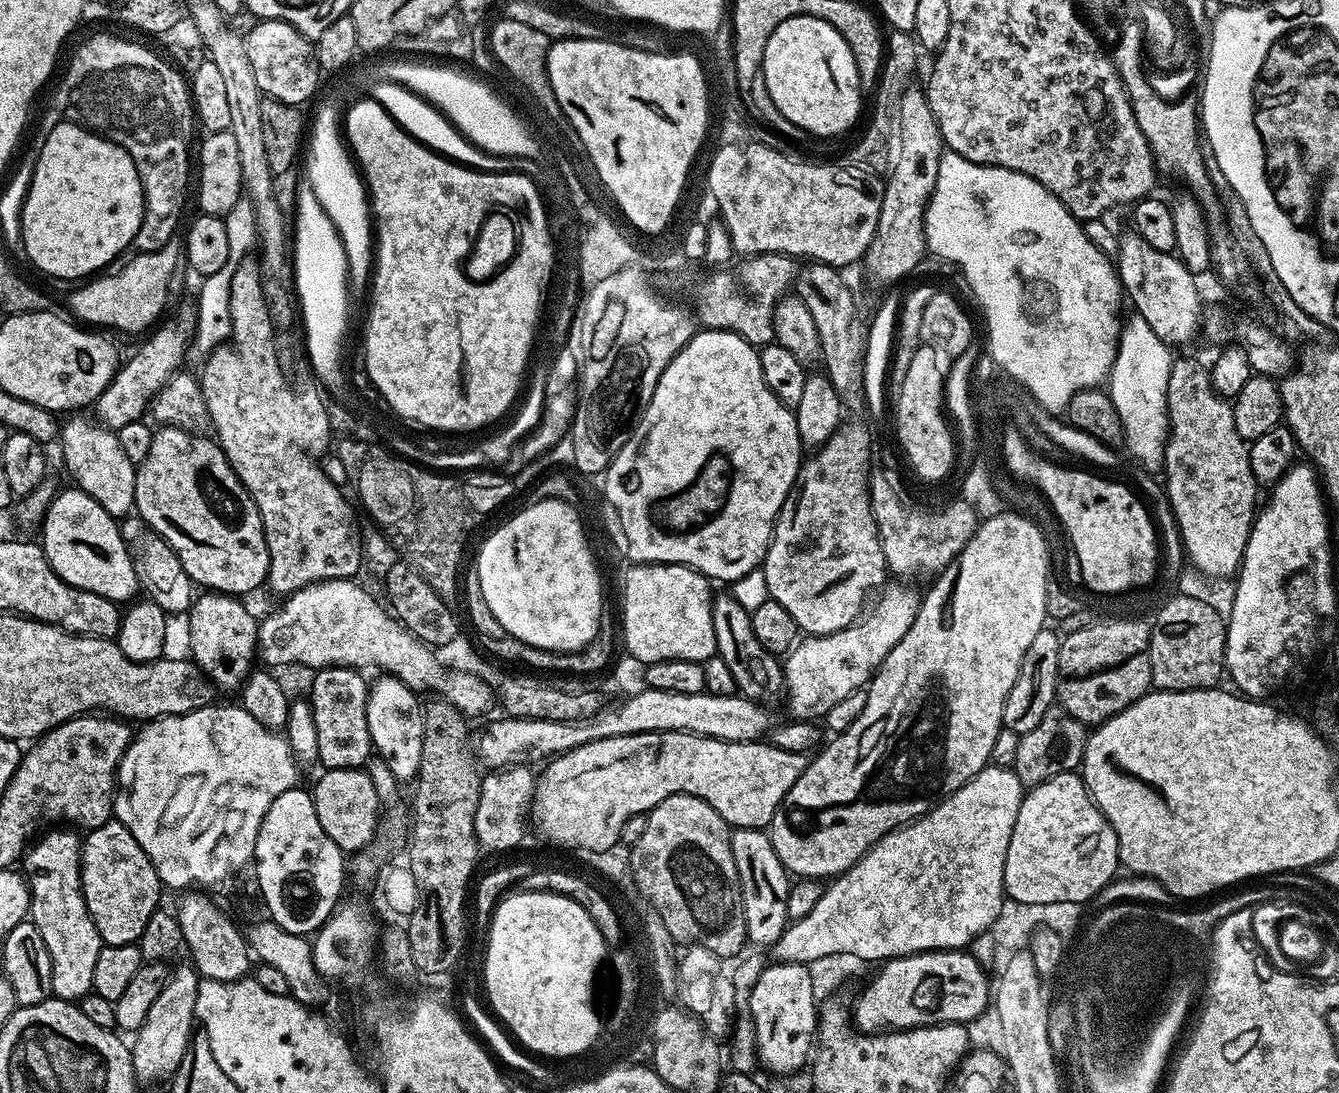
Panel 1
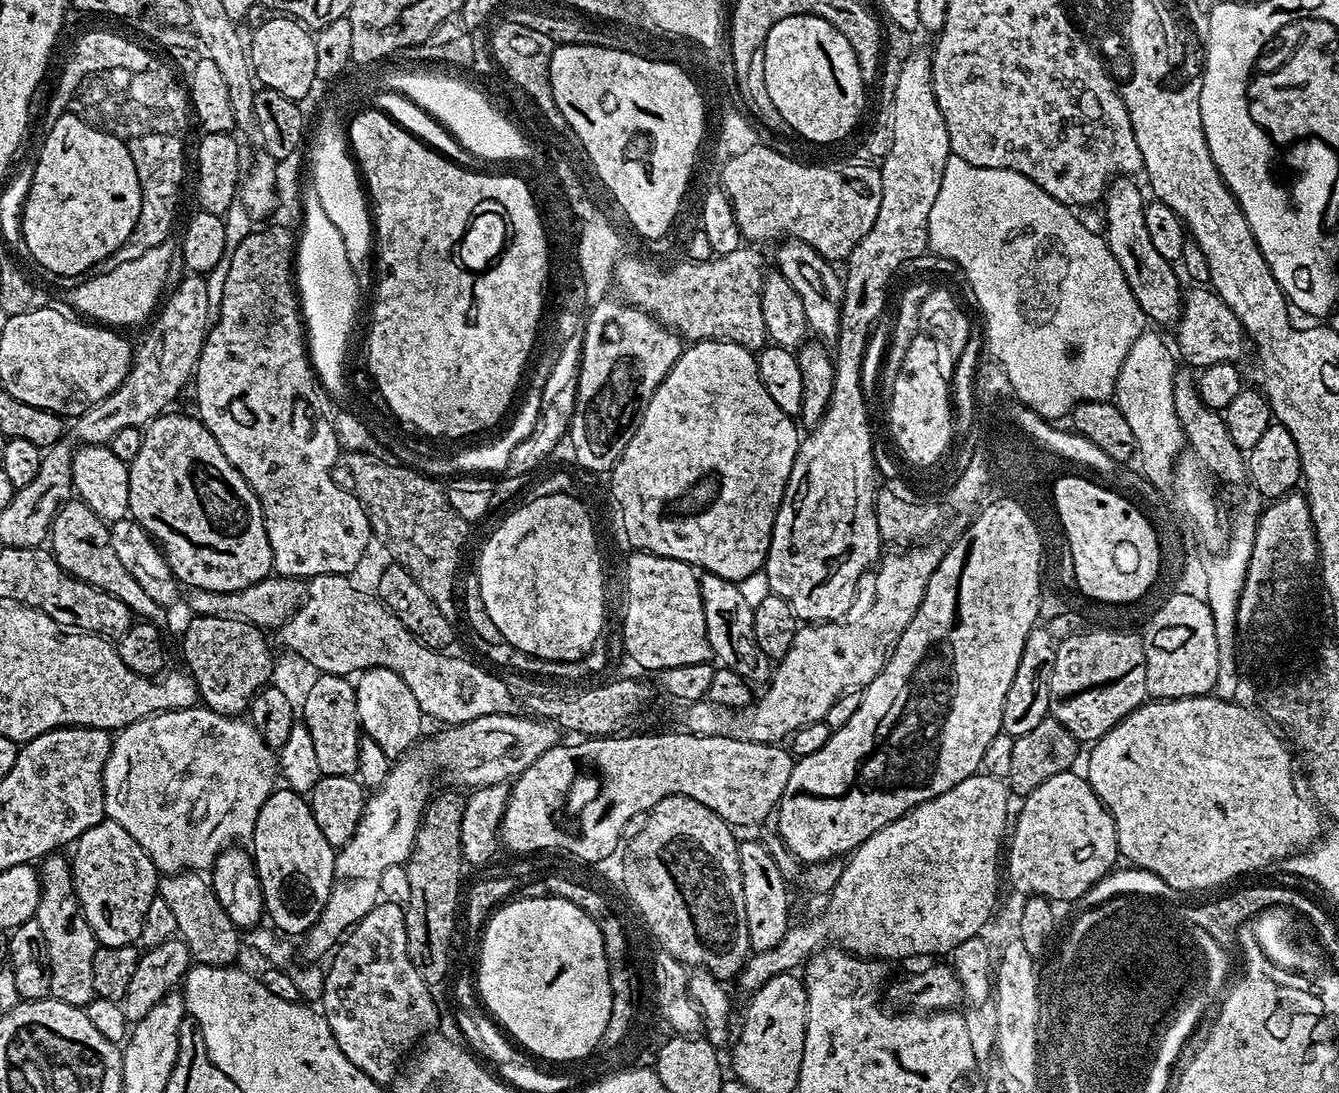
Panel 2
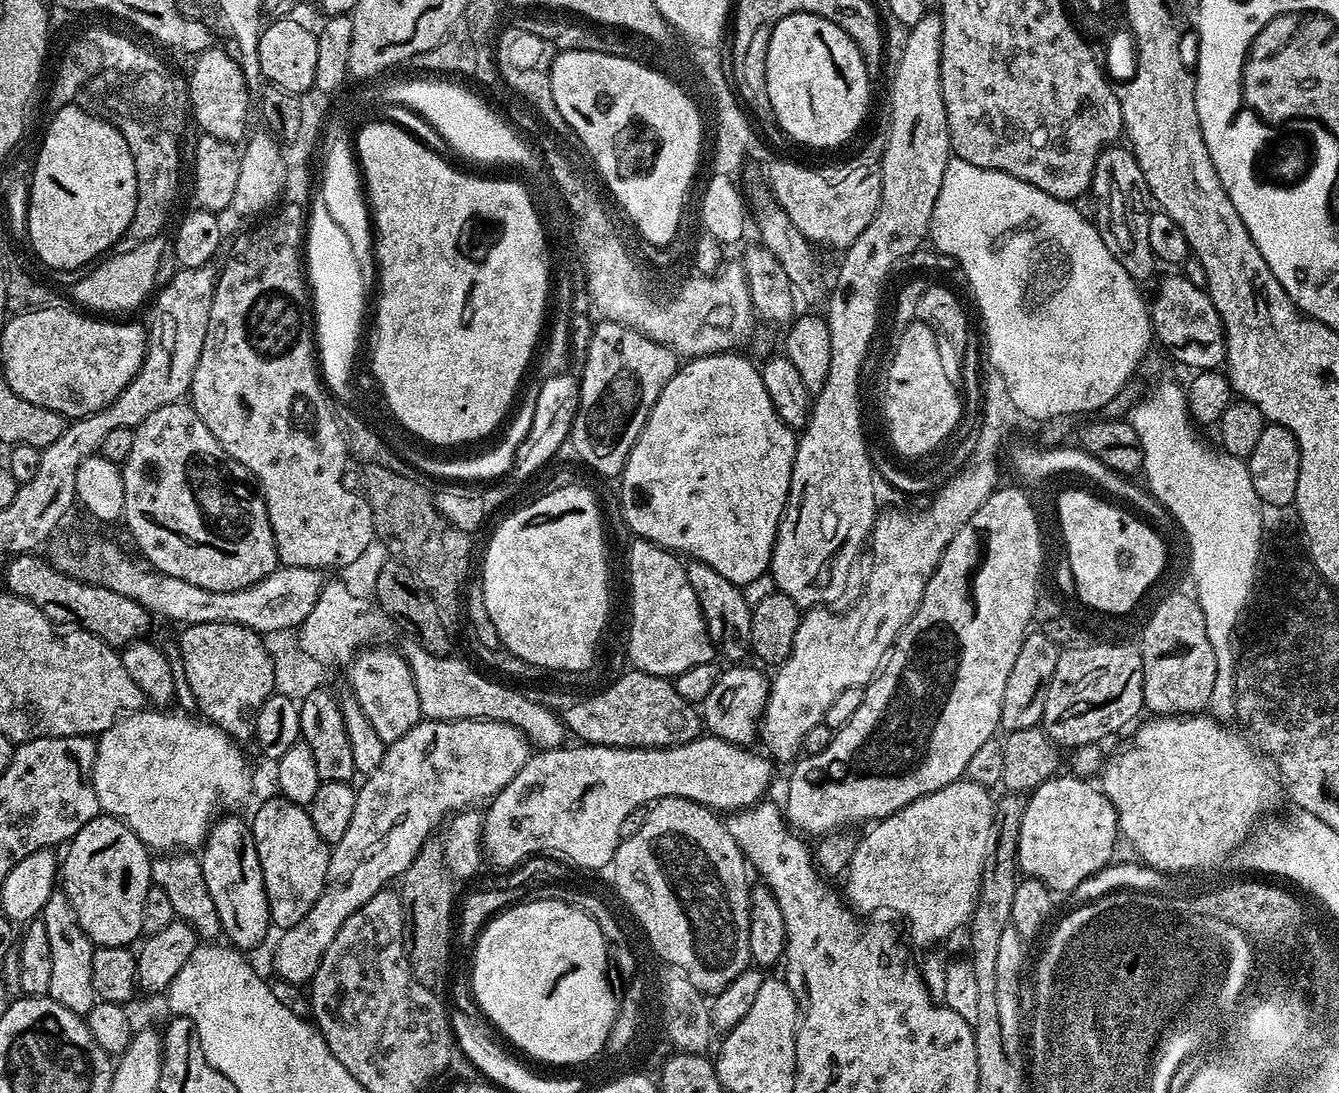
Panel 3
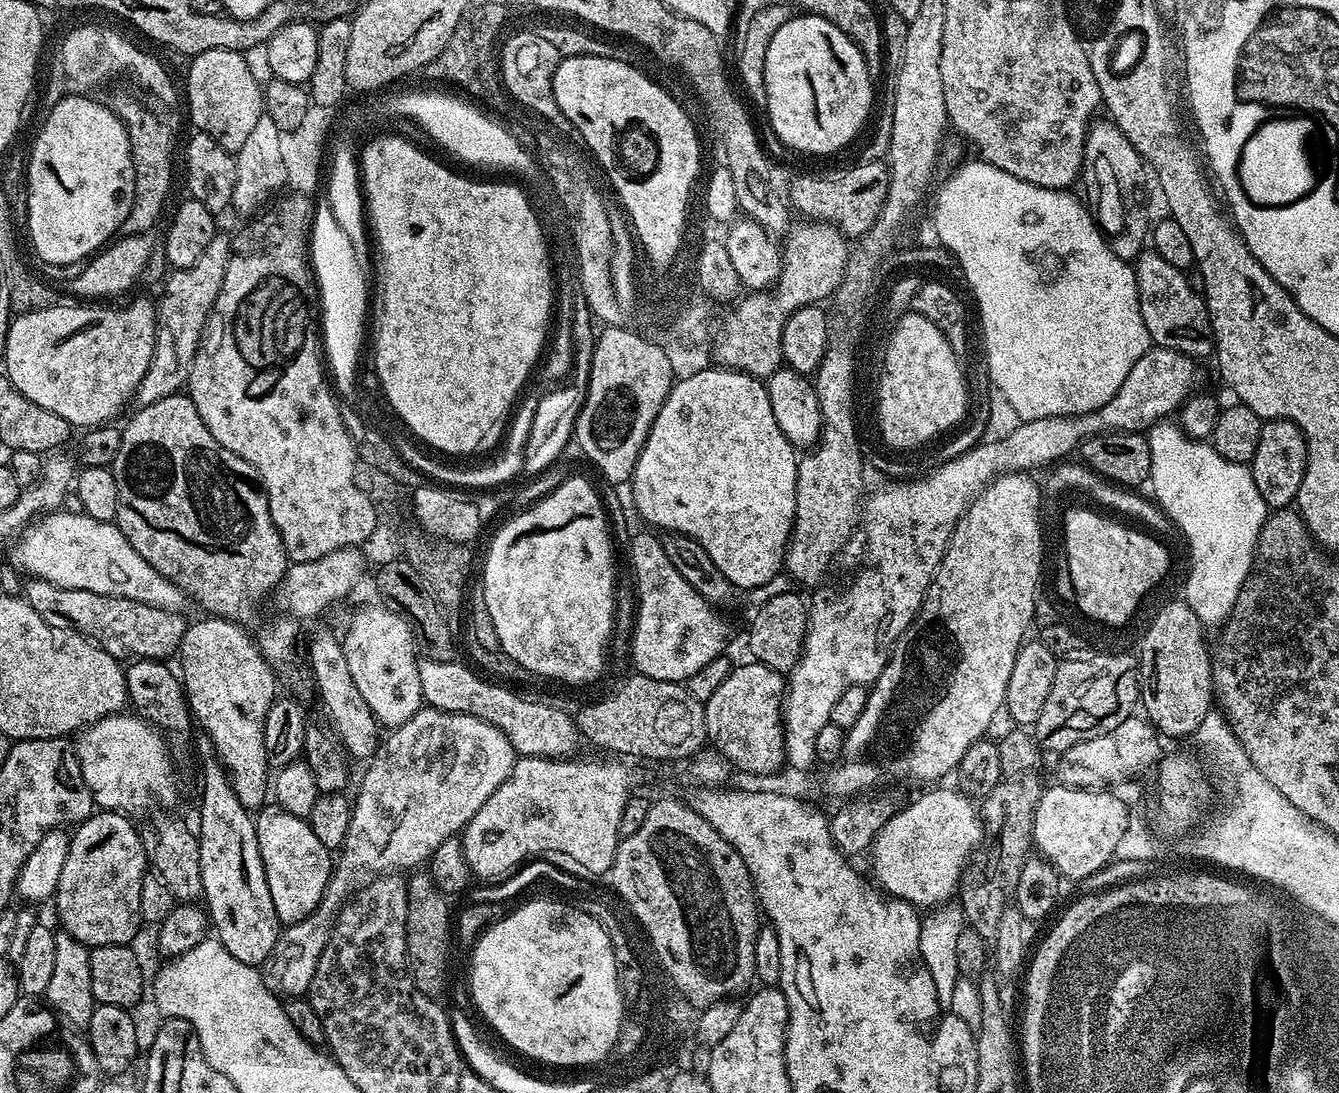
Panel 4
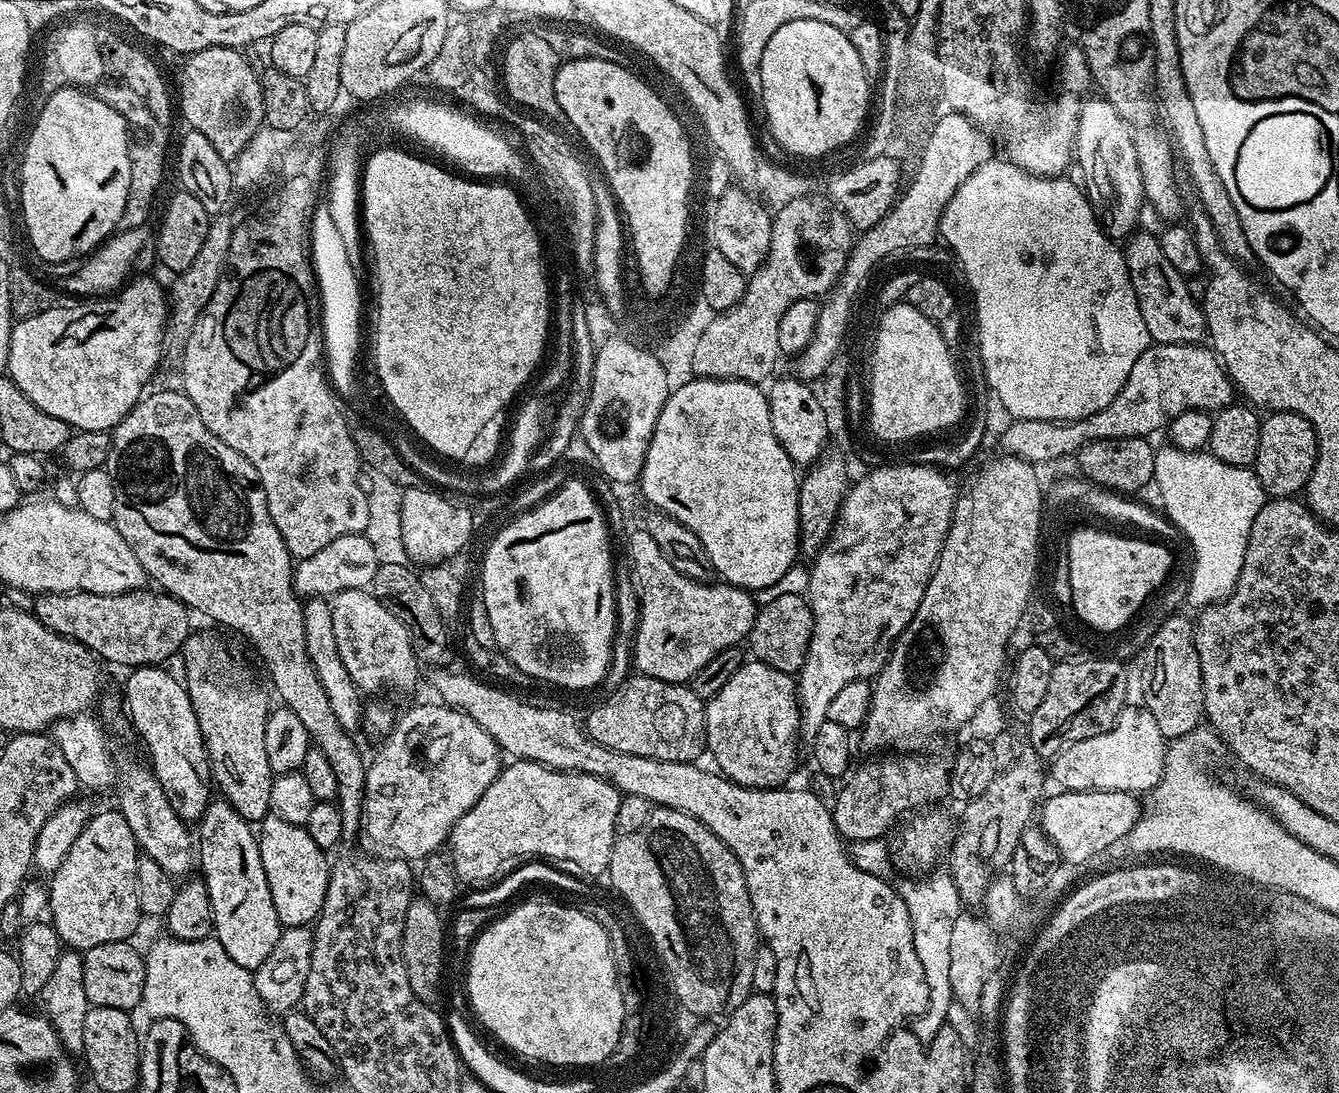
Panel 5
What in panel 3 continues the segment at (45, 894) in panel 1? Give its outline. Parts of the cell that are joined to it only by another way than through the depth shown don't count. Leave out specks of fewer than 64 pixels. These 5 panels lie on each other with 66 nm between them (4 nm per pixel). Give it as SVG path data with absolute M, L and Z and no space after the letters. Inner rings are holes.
M63 890L53 892L52 897L46 902L42 919L46 926L46 939L50 941L50 990L48 995L54 1002L66 1006L66 1010L87 1017L89 1010L98 1002L90 974L94 951L92 939L84 933L82 926L78 926L78 918Z

